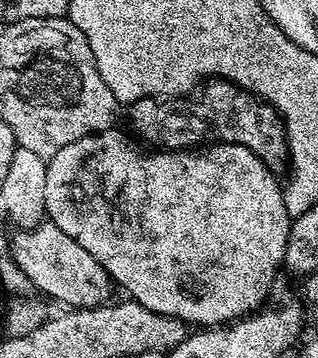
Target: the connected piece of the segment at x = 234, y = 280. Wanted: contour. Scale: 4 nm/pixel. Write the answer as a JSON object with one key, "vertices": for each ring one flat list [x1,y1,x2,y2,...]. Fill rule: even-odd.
{"vertices":[[110,127,105,130,105,132,92,132,86,138,78,138,74,142,70,142,70,146,62,146,62,150,58,150,58,154,54,154,47,161,46,206,44,207,44,211,50,223,52,223,54,226,58,226,58,230,62,230,64,233,70,234,70,238,74,238,74,242,78,242,78,246,82,246,82,250,88,251,89,254,94,254,96,261,98,261,101,266,107,270,108,275,112,277,113,281,115,281,119,287,121,284,121,286,128,291,125,293,127,293,131,299,136,300,142,306,146,306,146,310,154,310,158,314,173,316,174,318,184,321,184,323,189,326,223,326,229,322,235,321,237,318,243,318,249,314,255,313,257,309,259,309,261,305,265,303,263,300,267,298,268,291,271,290,272,283,274,283,276,280,276,271,281,271,284,262,284,251,286,250,286,238,288,237,288,225,290,223,290,217,288,215,288,211,286,210,284,192,277,173,270,171,269,168,267,168,264,163,261,162,261,160,259,160,259,158,254,155,246,146,212,142,207,146,200,146,200,149,197,147,195,150,144,150,148,152,140,152,141,145,137,143,137,141,133,139,131,135,128,135,129,137,123,136,122,133,116,131,117,129,115,127]]}

